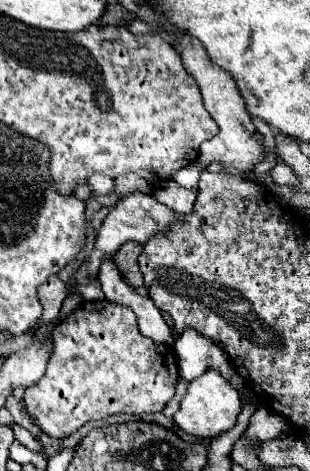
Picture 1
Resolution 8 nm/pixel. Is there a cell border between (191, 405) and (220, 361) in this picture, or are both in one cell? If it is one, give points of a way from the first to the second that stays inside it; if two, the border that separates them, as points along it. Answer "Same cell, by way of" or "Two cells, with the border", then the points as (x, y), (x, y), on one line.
Two cells, with the border (189, 383), (205, 374), (205, 371), (213, 368), (217, 369), (220, 374), (223, 374), (224, 378), (227, 378), (228, 382), (242, 394)

